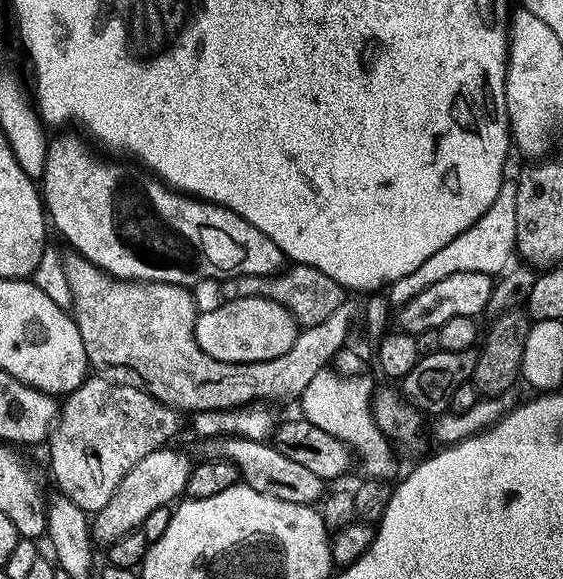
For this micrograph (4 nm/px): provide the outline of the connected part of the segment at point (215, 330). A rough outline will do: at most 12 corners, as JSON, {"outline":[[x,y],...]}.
{"outline":[[269,298],[196,315],[196,339],[223,362],[290,352],[298,323]]}

